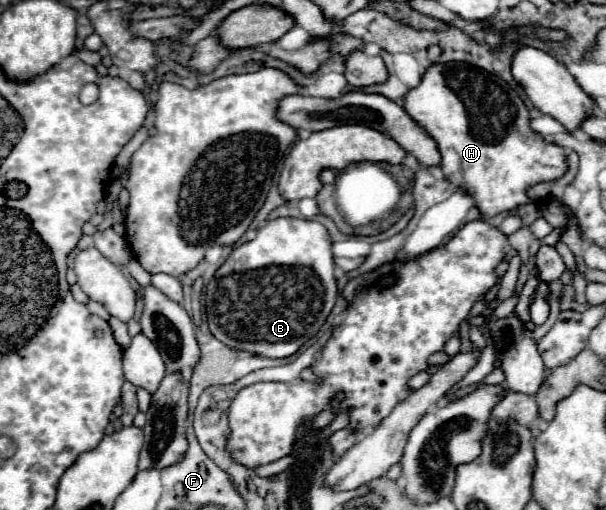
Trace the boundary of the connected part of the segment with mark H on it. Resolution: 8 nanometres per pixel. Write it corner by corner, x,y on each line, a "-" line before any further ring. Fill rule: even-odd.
470,63
430,65
420,85
404,95
404,109
438,143
444,177
474,195
476,207
482,211
484,219
492,219
498,213
506,213
518,205
532,203
526,195
526,189
530,185
554,181
568,169
566,149
546,143
530,129
530,115
518,93
510,89
508,83
504,83
498,75
478,69

